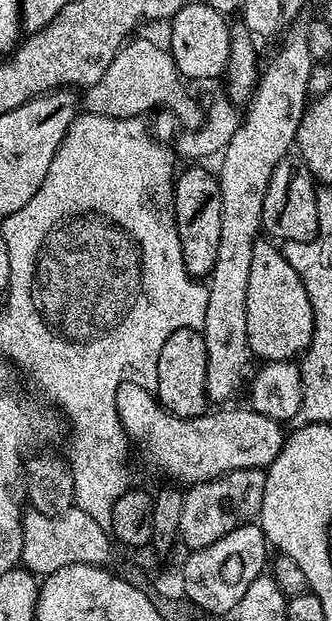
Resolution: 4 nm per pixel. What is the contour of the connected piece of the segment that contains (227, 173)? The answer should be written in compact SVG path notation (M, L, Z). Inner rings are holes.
M300 31L295 33L287 42L283 45L283 50L272 59L271 62L266 62L265 68L262 70L259 84L256 86L255 92L251 94L249 104L246 106L246 111L242 114L239 126L236 129L236 133L231 139L226 149L221 153L221 160L219 169L217 168L217 176L219 179L219 186L221 187L221 247L217 247L217 263L213 271L211 272L209 280L206 282L207 287L207 306L203 308L203 327L202 334L205 339L205 355L207 356L207 366L205 367L205 391L207 392L207 400L211 403L227 403L231 396L235 393L235 388L239 385L239 380L244 377L248 372L247 360L252 360L253 354L249 347L249 339L247 338L247 312L245 311L245 299L249 295L249 267L253 263L253 247L255 242L261 233L261 226L263 224L263 208L265 207L265 191L269 187L269 179L273 175L273 171L277 167L277 163L282 161L284 157L288 156L292 152L293 146L296 144L295 136L299 130L299 124L303 118L303 113L306 111L309 104L309 94L307 91L307 84L309 83L309 75L311 74L311 67L313 64L313 58L309 51L309 43L307 42L306 32Z

